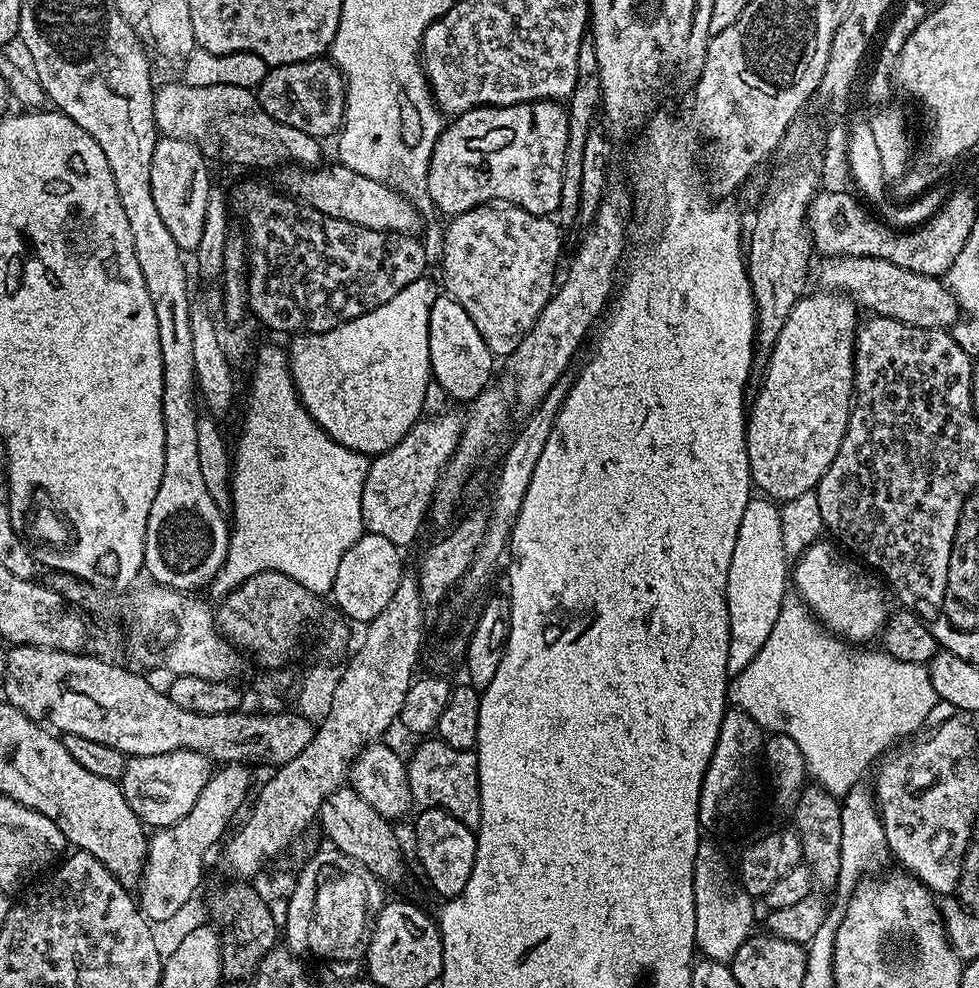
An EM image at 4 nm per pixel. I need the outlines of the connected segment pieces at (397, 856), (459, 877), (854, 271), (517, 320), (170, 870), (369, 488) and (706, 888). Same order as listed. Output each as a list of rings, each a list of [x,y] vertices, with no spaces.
[[[351,786],[335,788],[324,799],[320,807],[318,824],[324,827],[326,835],[332,839],[331,847],[348,855],[354,862],[361,864],[376,876],[381,885],[400,884],[404,880],[404,852],[396,837],[393,821],[388,820],[366,798],[362,798]]]
[[[425,808],[419,815],[416,820],[416,856],[425,878],[440,898],[462,894],[466,882],[470,882],[470,870],[474,870],[476,861],[475,831],[441,808]]]
[[[825,256],[819,262],[821,264],[814,268],[815,279],[816,276],[820,279],[819,287],[855,300],[861,309],[869,308],[869,313],[894,318],[910,326],[945,330],[961,319],[960,304],[943,279],[902,270],[902,266],[894,266],[894,262],[882,258]]]
[[[489,202],[479,204],[477,208],[466,210],[462,214],[451,217],[447,221],[448,229],[444,232],[444,284],[442,280],[442,288],[447,295],[456,300],[462,306],[462,310],[466,310],[466,314],[470,314],[470,319],[474,321],[474,326],[478,326],[478,334],[482,334],[482,338],[486,342],[486,346],[490,346],[493,357],[506,358],[518,346],[518,342],[522,342],[522,338],[534,326],[534,322],[538,318],[538,314],[542,314],[542,310],[546,306],[546,302],[551,300],[554,291],[554,285],[558,280],[558,272],[556,276],[556,263],[560,260],[560,231],[561,225],[555,219],[546,216],[535,216],[521,208],[515,208],[513,204]]]
[[[225,763],[217,767],[206,782],[198,802],[194,802],[194,810],[190,810],[186,818],[174,822],[168,828],[151,833],[148,859],[144,861],[144,870],[138,885],[138,903],[144,917],[153,925],[159,926],[163,920],[174,919],[199,890],[200,879],[204,876],[204,859],[207,858],[208,851],[225,839],[224,827],[227,826],[228,819],[240,807],[245,807],[253,791],[252,772],[248,768],[251,767],[247,763]]]
[[[445,410],[425,415],[416,421],[398,446],[369,463],[366,486],[362,486],[362,518],[368,532],[390,538],[401,550],[415,542],[424,520],[426,524],[440,475],[452,460],[463,429],[461,413]]]
[[[708,842],[700,843],[694,866],[694,934],[701,957],[731,962],[734,954],[738,954],[738,946],[753,935],[752,923],[756,920],[756,912],[752,909],[753,897],[732,884],[724,881],[723,854]]]

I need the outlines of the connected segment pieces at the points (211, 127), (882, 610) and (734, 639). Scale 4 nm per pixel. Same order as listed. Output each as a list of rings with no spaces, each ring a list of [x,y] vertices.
[[[183,82],[164,84],[161,88],[159,85],[154,92],[154,118],[160,136],[193,142],[212,139],[226,159],[248,168],[275,169],[277,166],[316,166],[321,163],[321,141],[317,137],[302,134],[302,130],[294,130],[294,126],[270,118],[270,114],[262,110],[255,91],[240,86],[199,88]]]
[[[821,538],[811,544],[795,561],[795,591],[808,605],[808,611],[832,635],[856,646],[867,645],[867,640],[875,641],[884,630],[884,624],[890,615],[889,593],[879,575],[873,574],[863,563],[857,562],[835,543],[827,544],[826,540]]]
[[[767,498],[756,499],[749,499],[742,514],[742,526],[738,526],[738,542],[734,542],[734,558],[730,558],[730,574],[726,582],[728,625],[732,635],[728,651],[728,670],[732,674],[741,672],[750,664],[750,658],[754,658],[758,650],[762,650],[762,642],[770,638],[770,630],[774,630],[778,610],[782,610],[782,602],[790,588],[790,557],[782,546],[780,508]]]

